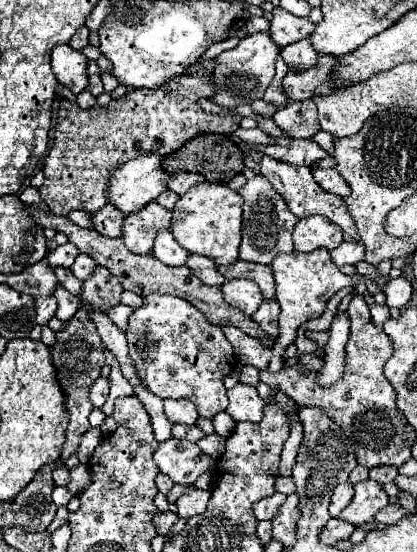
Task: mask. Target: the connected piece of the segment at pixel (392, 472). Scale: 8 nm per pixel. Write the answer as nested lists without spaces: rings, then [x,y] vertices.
[[[376,466],[370,470],[370,478],[378,480],[380,484],[392,482],[398,476],[398,468],[396,466]]]

